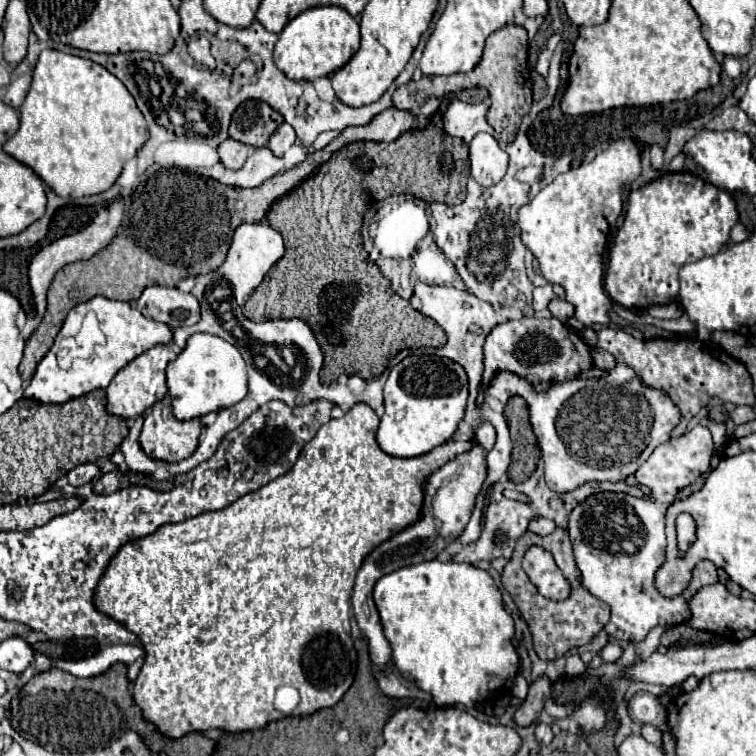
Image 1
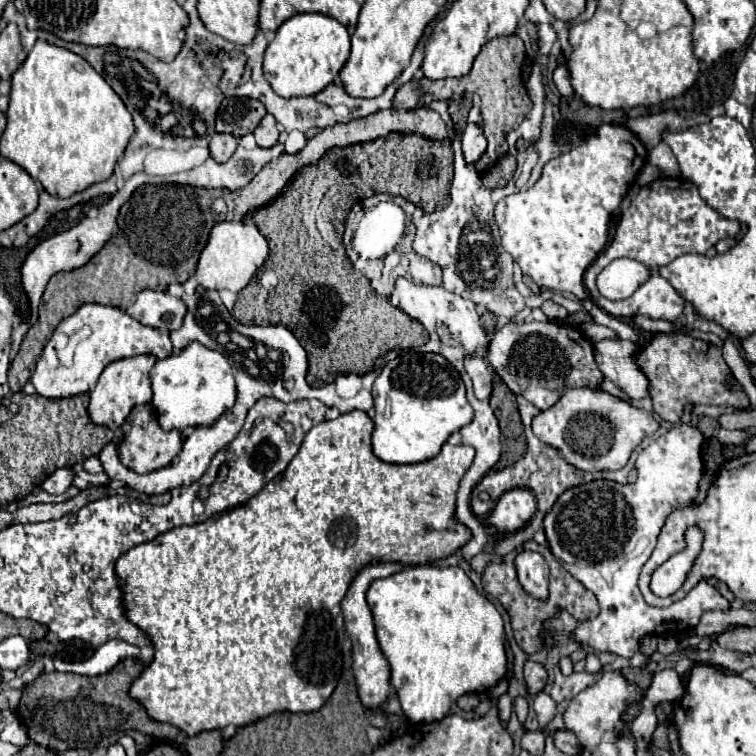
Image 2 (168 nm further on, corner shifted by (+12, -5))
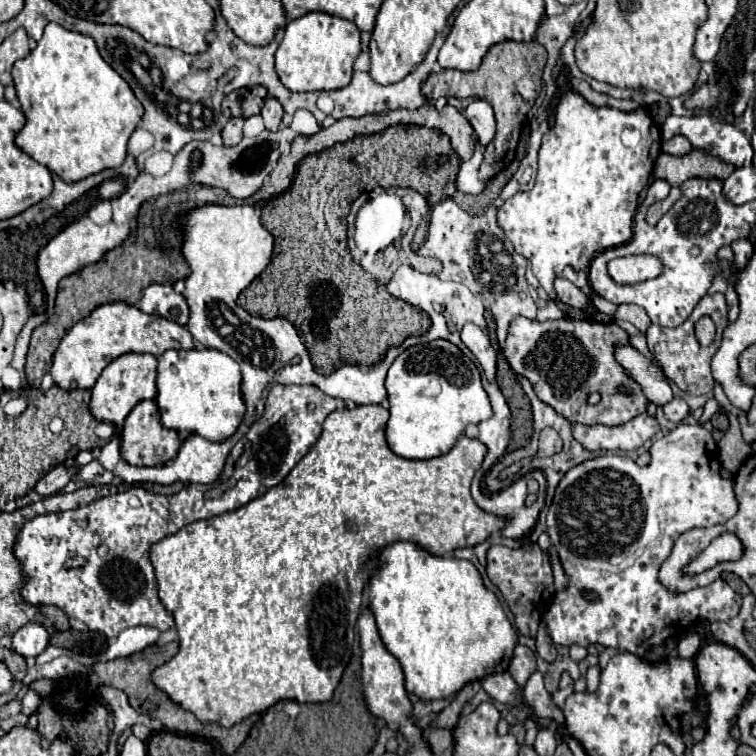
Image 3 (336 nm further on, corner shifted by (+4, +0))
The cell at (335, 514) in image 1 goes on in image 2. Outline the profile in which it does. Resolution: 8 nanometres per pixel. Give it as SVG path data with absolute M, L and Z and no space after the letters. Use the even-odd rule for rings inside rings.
M352 410L346 414L340 414L336 420L324 420L318 426L314 426L306 436L298 450L298 454L292 458L288 468L278 474L272 482L268 482L256 496L252 496L246 504L228 508L216 516L212 516L206 522L198 522L192 526L178 526L168 532L158 534L154 540L138 544L124 552L116 560L116 578L120 580L122 588L122 606L124 616L128 622L136 624L152 642L154 646L154 658L142 670L142 674L134 680L130 686L130 696L146 708L148 716L156 722L168 722L188 736L196 736L204 730L218 730L228 724L232 726L246 726L260 718L266 718L274 712L314 712L320 710L322 704L330 698L334 692L340 670L342 670L342 640L344 640L344 622L342 622L342 610L340 600L344 598L352 578L358 574L360 568L364 568L370 562L376 560L392 560L402 564L430 564L434 560L446 558L454 554L468 538L470 532L462 524L454 520L454 502L456 502L456 490L458 482L464 476L464 472L470 468L476 450L472 446L452 446L444 444L440 454L418 462L418 464L388 464L382 462L372 454L370 446L370 434L374 430L374 422L368 418L362 410Z

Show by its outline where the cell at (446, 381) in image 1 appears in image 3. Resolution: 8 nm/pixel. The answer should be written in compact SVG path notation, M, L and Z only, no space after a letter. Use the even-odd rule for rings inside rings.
M446 339L408 347L390 367L386 377L390 419L386 439L390 449L404 459L432 459L448 453L466 425L492 417L488 393L480 383L474 361Z

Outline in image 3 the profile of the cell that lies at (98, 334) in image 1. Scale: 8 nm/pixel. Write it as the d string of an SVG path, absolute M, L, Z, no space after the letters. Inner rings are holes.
M114 301L96 307L86 319L78 321L66 337L60 341L60 347L54 353L52 377L62 389L92 389L102 369L124 353L150 353L160 357L168 349L192 349L192 333L178 323L172 323L158 315L146 315L138 307Z

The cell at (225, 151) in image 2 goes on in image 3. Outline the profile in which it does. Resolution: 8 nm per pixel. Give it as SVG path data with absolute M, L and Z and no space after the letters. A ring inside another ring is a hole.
M230 117L226 127L222 129L222 139L224 139L224 145L226 147L232 147L236 143L240 143L242 139L242 125L244 125L244 119L240 117Z

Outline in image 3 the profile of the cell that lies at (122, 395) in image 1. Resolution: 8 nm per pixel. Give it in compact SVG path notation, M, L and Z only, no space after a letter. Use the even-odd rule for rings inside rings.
M126 353L114 359L98 377L96 385L92 387L92 401L90 411L98 421L114 423L122 427L126 415L132 407L144 399L156 397L156 357L148 353Z

